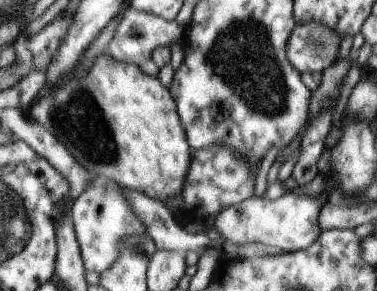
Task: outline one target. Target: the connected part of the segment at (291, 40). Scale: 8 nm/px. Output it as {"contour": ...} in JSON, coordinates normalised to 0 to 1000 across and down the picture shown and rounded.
{"contour":[[[846,76],[780,79],[764,131],[761,192],[793,247],[846,247],[886,216],[905,127]]]}

